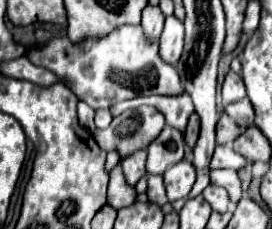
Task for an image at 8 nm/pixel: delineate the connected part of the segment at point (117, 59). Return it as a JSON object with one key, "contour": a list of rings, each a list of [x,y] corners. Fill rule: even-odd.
{"contour":[[[122,26],[100,40],[88,40],[84,44],[72,44],[66,36],[52,38],[44,48],[30,52],[34,64],[52,70],[52,74],[72,90],[78,100],[86,102],[94,110],[110,108],[116,102],[138,96],[180,96],[184,88],[174,66],[160,62],[158,44],[144,40],[140,26]]]}

